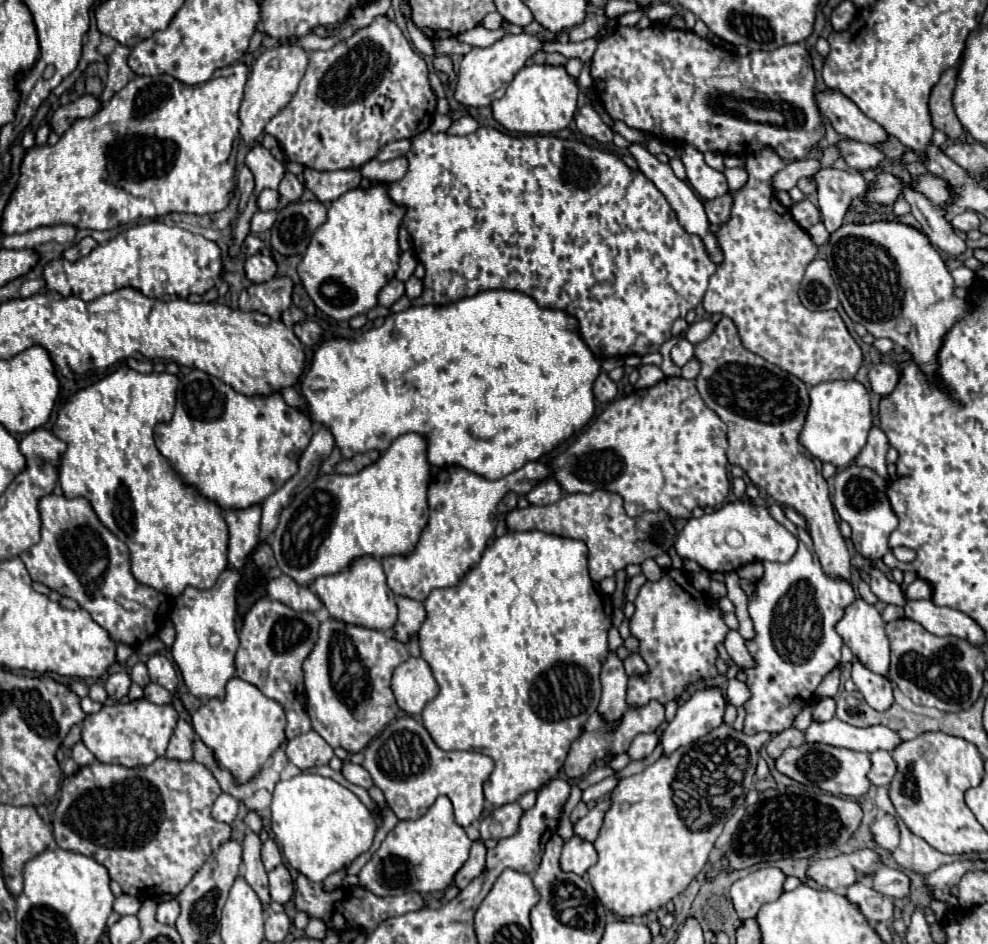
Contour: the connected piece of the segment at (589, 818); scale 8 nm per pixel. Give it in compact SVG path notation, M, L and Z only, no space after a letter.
M608 799L598 801L596 807L588 811L588 815L584 815L582 819L576 821L576 825L574 825L574 833L576 833L578 837L582 837L582 839L594 843L594 841L598 839L600 829L602 829L602 819L604 819L608 807L610 807L610 801L608 801Z

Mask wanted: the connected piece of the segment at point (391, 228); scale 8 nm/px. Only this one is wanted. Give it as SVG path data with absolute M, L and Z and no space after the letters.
M374 185L368 191L358 187L354 191L344 193L340 199L336 199L330 205L328 221L316 229L298 265L298 275L302 279L302 285L320 311L324 311L328 317L336 321L350 321L352 317L368 313L372 307L378 305L378 295L382 287L390 279L394 279L398 271L398 257L400 257L398 227L402 223L402 215L404 215L404 209L394 205L388 199L386 189L382 185Z

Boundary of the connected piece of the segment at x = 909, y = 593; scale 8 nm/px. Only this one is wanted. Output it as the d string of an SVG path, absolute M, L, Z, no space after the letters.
M916 579L906 589L906 599L930 599L930 585L922 579Z

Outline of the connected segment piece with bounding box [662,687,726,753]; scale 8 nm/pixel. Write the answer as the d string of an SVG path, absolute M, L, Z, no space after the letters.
M706 687L692 693L692 697L678 707L676 717L662 733L664 753L672 753L674 749L692 743L722 725L724 707L726 699L720 687Z

